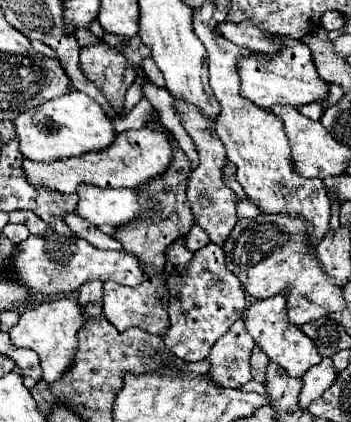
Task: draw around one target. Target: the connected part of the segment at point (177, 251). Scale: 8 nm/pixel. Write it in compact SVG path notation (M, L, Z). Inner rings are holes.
M179 239L179 241L171 243L171 245L167 247L167 251L165 251L165 259L167 259L169 263L173 263L175 267L189 263L189 261L191 261L191 257L193 257L193 253L183 249L183 239Z

